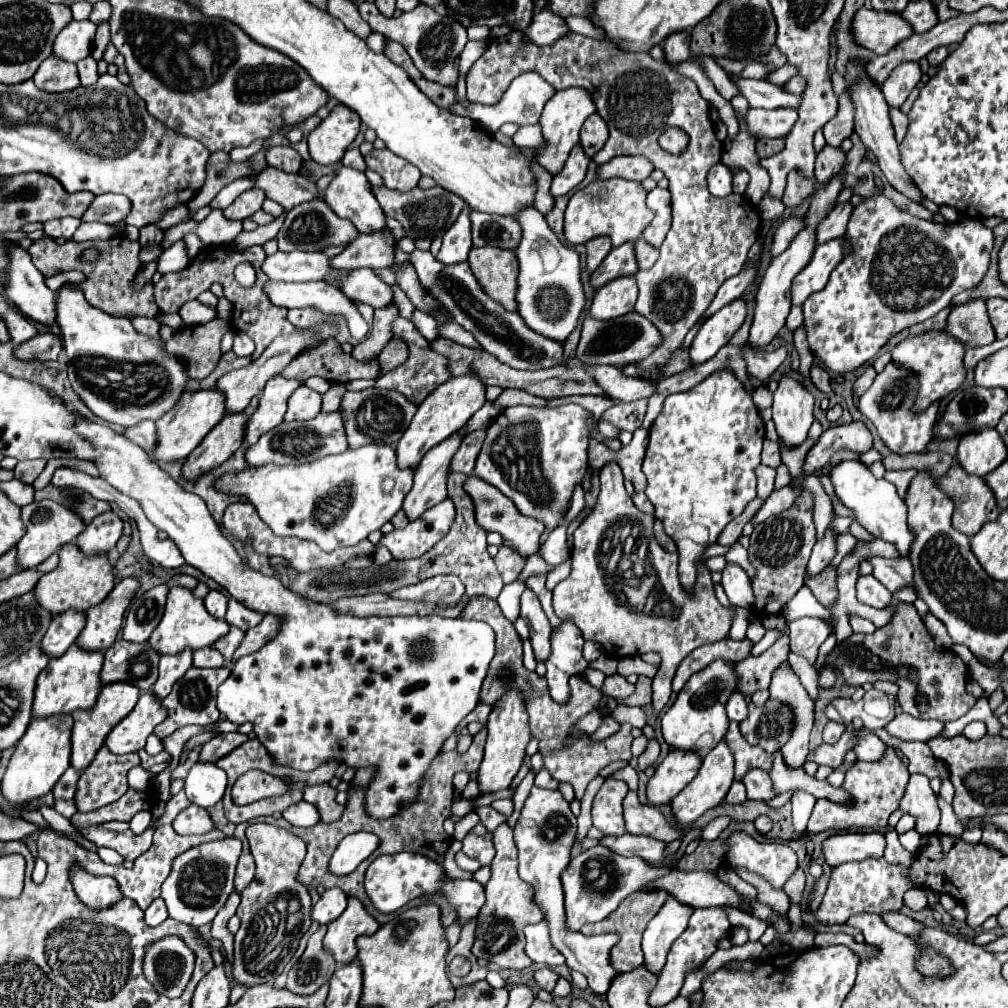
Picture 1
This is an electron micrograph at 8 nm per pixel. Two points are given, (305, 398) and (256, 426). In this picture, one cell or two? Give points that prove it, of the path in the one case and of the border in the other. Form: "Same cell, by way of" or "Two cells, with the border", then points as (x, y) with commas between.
Two cells, with the border (284, 422), (290, 394), (293, 394), (293, 391), (303, 383)

